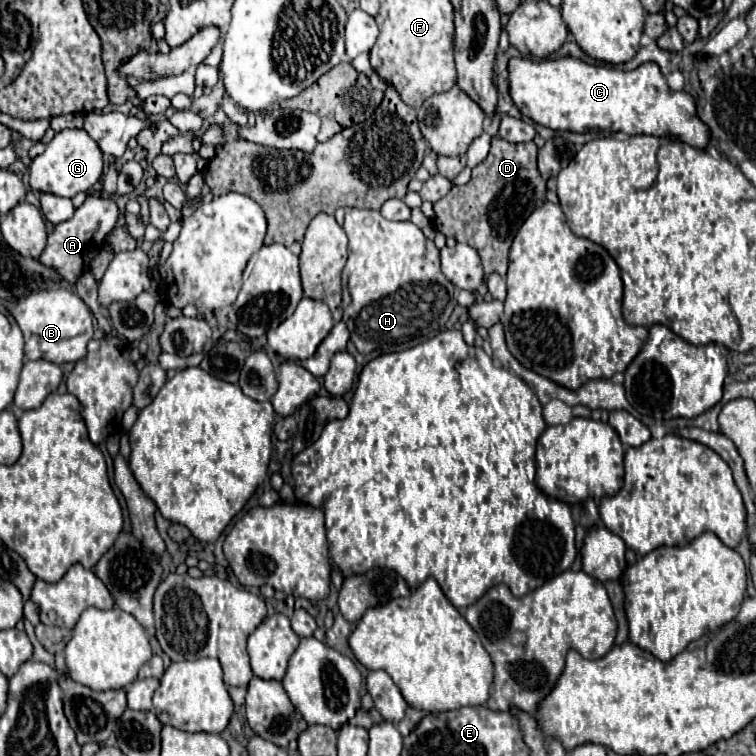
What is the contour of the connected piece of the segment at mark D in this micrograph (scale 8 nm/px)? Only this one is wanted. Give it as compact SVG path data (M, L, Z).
M500 137L492 139L486 161L472 169L472 179L434 203L434 227L444 237L454 237L458 243L474 247L482 259L484 281L492 273L506 275L508 251L516 231L528 215L546 201L546 181L536 167L538 147L534 143L506 143Z

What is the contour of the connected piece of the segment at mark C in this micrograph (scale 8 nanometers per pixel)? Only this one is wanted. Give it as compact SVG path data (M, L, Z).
M570 55L546 61L512 57L508 61L508 89L522 115L556 131L642 133L676 137L698 149L708 145L710 131L698 119L694 99L684 91L672 91L656 63L642 63L634 71L620 71L604 65L588 65Z

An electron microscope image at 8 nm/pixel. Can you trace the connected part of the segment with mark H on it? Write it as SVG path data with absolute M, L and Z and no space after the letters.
M346 209L344 231L350 239L348 263L342 280L350 292L352 303L344 309L344 323L350 331L350 341L360 353L404 351L418 343L428 341L442 331L454 309L454 285L440 271L440 251L412 221L388 221L380 211L372 209Z

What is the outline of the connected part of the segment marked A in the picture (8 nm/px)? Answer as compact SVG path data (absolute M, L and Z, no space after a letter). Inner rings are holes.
M88 195L84 205L76 209L76 213L74 213L74 217L70 221L64 221L64 223L56 225L48 233L48 243L46 243L46 247L44 247L38 261L44 263L46 267L56 269L64 281L74 285L80 279L80 275L90 269L92 259L102 249L106 237L112 233L118 219L120 219L120 209L118 209L114 199Z

